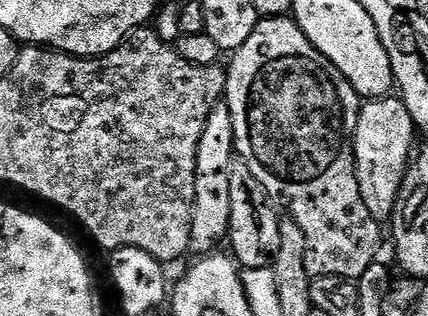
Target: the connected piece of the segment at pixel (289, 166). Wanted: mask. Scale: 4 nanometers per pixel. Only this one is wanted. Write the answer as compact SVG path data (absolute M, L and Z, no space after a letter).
M268 16L260 19L253 34L249 34L245 46L230 53L229 60L231 60L231 65L226 65L225 68L227 73L225 103L232 114L233 134L235 135L234 151L237 153L238 159L243 160L245 166L249 166L249 170L253 170L253 178L257 178L257 182L261 182L261 186L265 186L265 190L272 198L276 201L284 200L287 203L289 216L295 220L305 236L305 246L307 247L305 270L308 271L309 276L312 278L340 276L346 280L358 281L359 276L365 274L365 270L369 270L371 264L376 263L378 256L375 255L379 252L379 228L381 228L380 221L375 220L373 214L369 214L369 210L365 206L365 198L361 198L361 186L357 182L357 174L355 173L355 131L361 107L359 93L343 77L341 70L337 70L337 66L333 66L333 62L329 62L329 58L325 58L325 54L321 54L311 45L309 38L299 29L294 19L287 16Z

